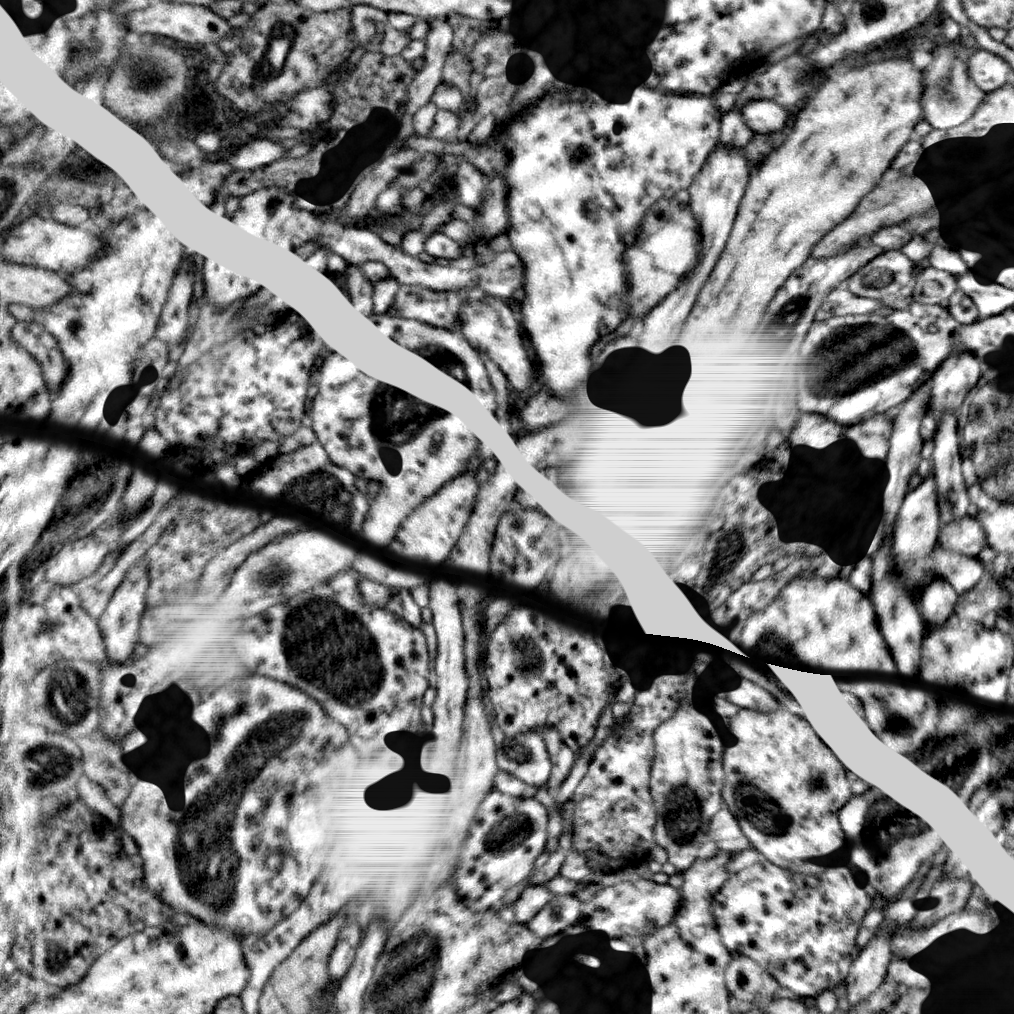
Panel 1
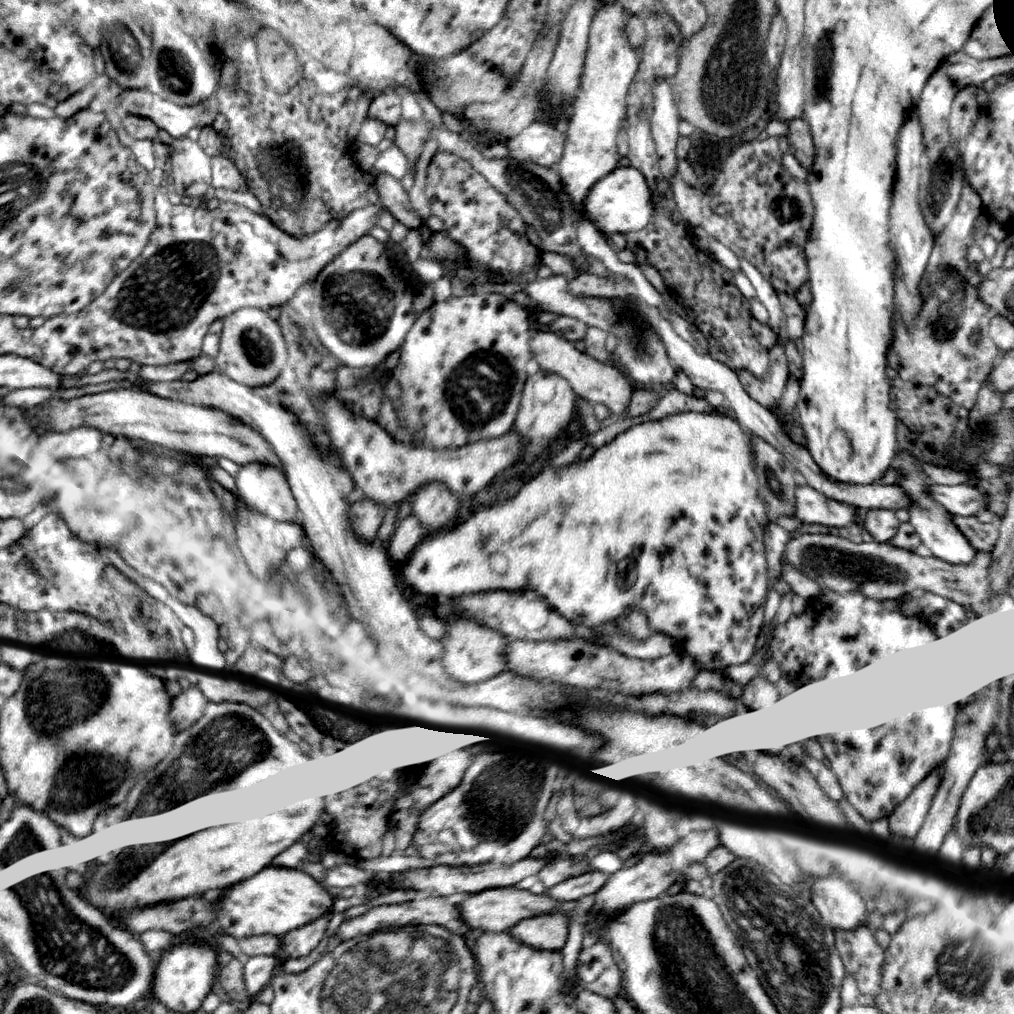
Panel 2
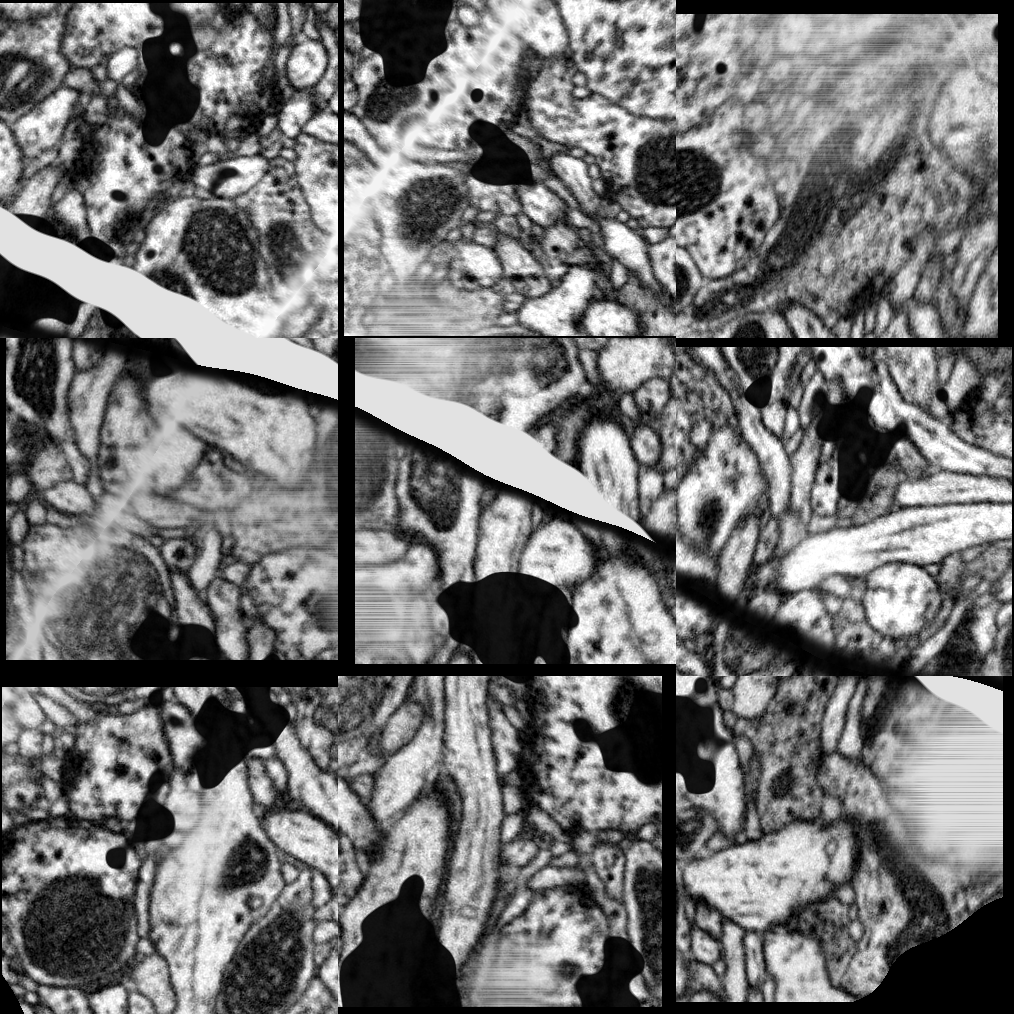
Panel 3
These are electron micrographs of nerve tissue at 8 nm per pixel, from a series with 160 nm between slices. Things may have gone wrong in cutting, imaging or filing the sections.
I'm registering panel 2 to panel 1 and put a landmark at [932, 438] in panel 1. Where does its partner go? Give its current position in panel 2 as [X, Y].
[394, 906]

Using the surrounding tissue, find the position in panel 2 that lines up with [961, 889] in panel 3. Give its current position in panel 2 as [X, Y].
[911, 254]

